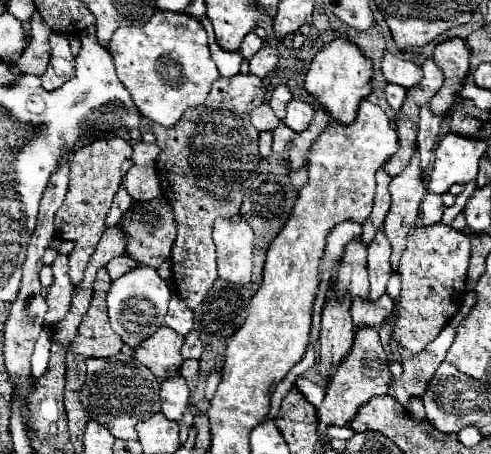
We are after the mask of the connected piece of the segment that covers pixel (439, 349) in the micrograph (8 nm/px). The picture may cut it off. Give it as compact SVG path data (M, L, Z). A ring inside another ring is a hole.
M474 291L464 295L460 313L456 313L456 317L450 321L450 325L446 325L432 343L428 343L418 355L410 355L400 361L402 375L398 379L394 379L394 383L392 383L392 389L394 389L392 397L402 407L408 407L412 397L424 395L424 391L428 389L428 385L434 377L434 371L444 361L444 357L456 337L458 323L464 319L464 315L466 315L466 311L470 311L470 307L474 307Z

